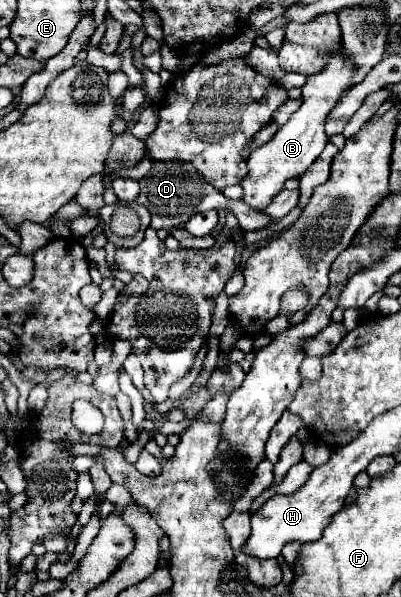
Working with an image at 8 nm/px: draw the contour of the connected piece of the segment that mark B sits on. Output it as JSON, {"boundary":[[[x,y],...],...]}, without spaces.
{"boundary":[[[331,54],[325,58],[327,66],[313,76],[307,76],[307,82],[303,86],[303,104],[301,108],[291,116],[291,120],[277,130],[277,134],[251,152],[247,166],[247,178],[243,178],[243,202],[251,206],[257,212],[263,212],[275,194],[283,190],[285,180],[297,178],[301,172],[305,172],[315,158],[323,152],[323,146],[329,142],[329,136],[325,134],[325,116],[331,112],[331,108],[337,104],[337,100],[343,96],[343,92],[349,90],[349,82],[353,78],[353,64],[343,54]]]}

